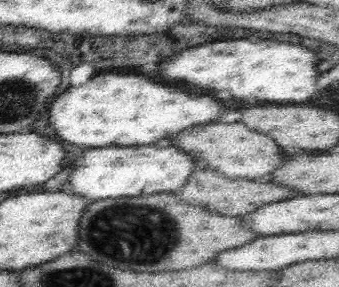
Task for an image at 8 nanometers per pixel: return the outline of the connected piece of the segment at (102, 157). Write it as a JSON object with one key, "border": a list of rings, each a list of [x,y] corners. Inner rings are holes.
{"border":[[[154,144],[139,147],[107,147],[89,149],[77,157],[71,165],[71,175],[61,175],[69,179],[71,191],[87,197],[89,201],[99,199],[147,197],[154,193],[181,191],[191,171],[201,168],[195,158],[187,152],[169,144]]]}

